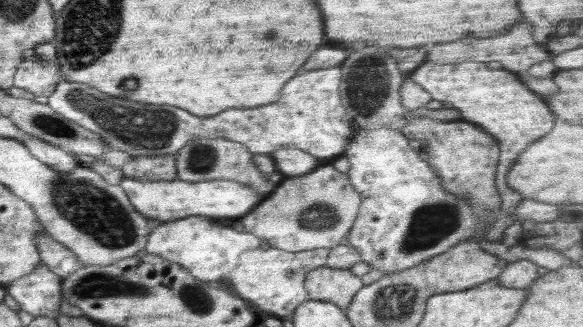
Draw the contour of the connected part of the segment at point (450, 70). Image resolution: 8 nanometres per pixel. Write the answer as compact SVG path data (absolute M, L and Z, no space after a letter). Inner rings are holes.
M462 62L457 64L422 64L412 74L407 74L415 84L419 84L430 93L433 100L448 103L460 111L460 120L475 123L482 131L492 135L498 142L500 162L497 164L495 185L501 198L500 213L496 213L496 221L492 221L490 229L484 238L488 242L502 243L504 230L510 228L518 220L516 206L520 204L522 195L512 190L506 183L508 170L512 168L518 154L532 144L534 140L542 138L550 132L555 123L555 116L551 114L548 106L540 99L539 94L531 91L517 74L505 69L491 70L482 62Z

